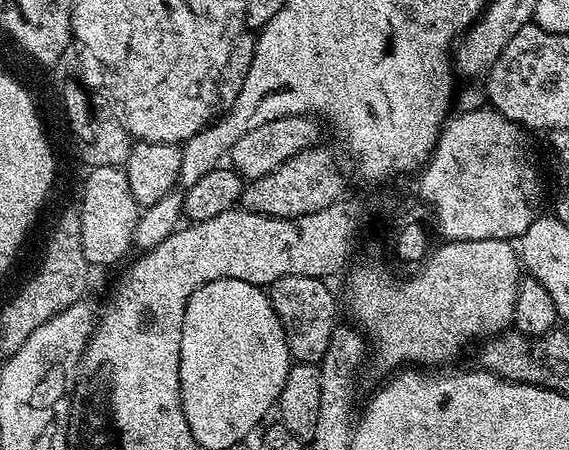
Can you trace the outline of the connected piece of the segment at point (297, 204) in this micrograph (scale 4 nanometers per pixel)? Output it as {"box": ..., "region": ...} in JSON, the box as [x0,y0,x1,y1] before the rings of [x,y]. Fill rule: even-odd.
{"box":[240,145,345,219],"region":[[[318,145],[295,153],[295,157],[279,165],[275,173],[248,180],[241,192],[240,206],[246,211],[254,211],[267,217],[294,219],[325,210],[345,194],[345,179],[341,176],[332,153],[324,145]]]}

